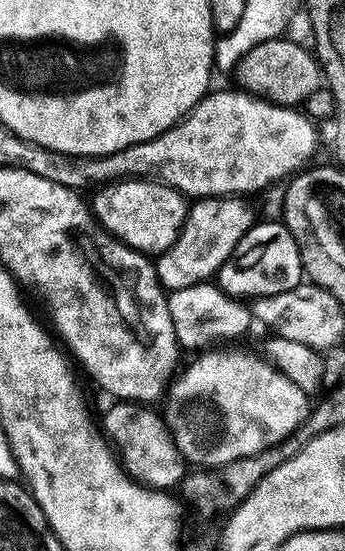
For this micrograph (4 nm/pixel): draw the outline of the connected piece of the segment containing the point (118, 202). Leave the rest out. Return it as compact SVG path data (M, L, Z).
M127 179L103 186L92 199L92 211L99 223L120 243L143 253L167 251L186 222L187 200L175 191L149 179Z

